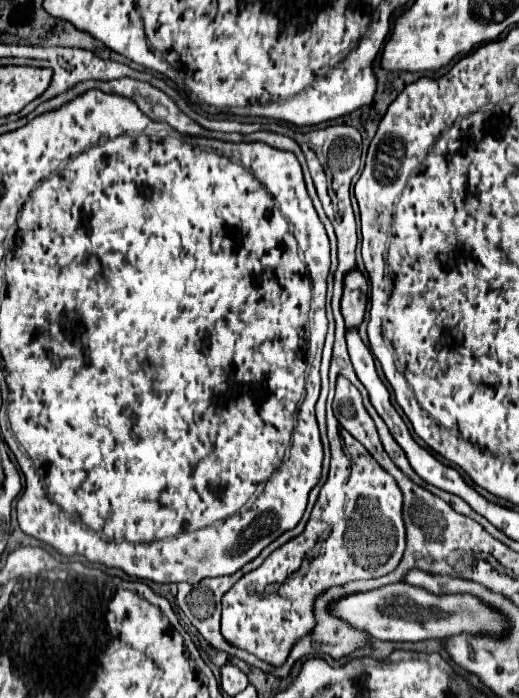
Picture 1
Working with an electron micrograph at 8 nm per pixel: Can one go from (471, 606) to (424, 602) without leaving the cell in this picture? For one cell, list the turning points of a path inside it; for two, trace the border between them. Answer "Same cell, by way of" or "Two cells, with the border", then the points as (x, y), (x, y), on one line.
Same cell, by way of (448, 607)

